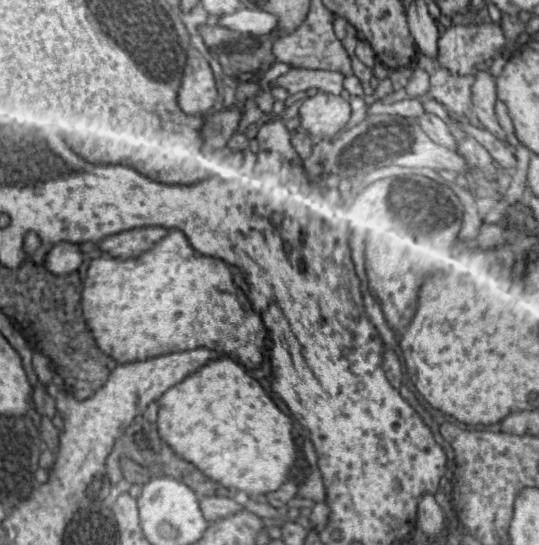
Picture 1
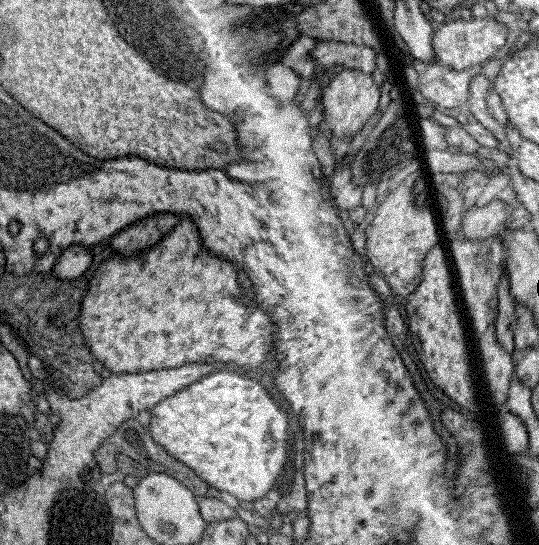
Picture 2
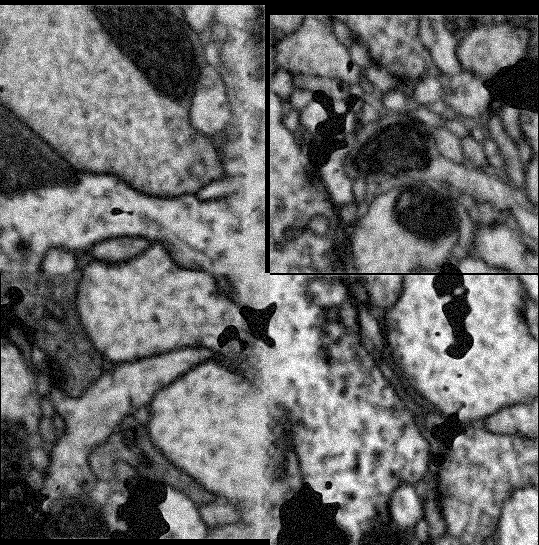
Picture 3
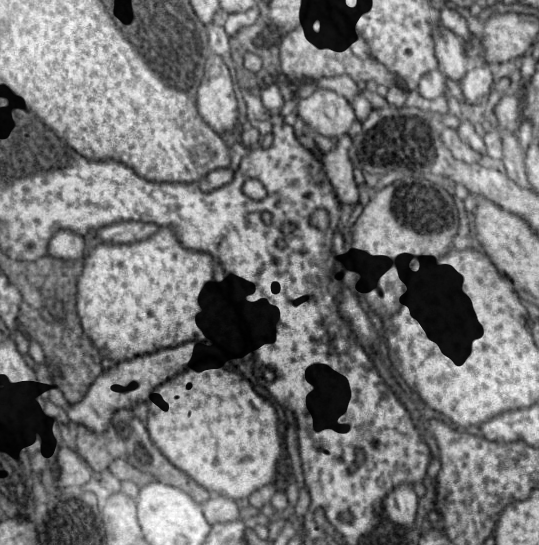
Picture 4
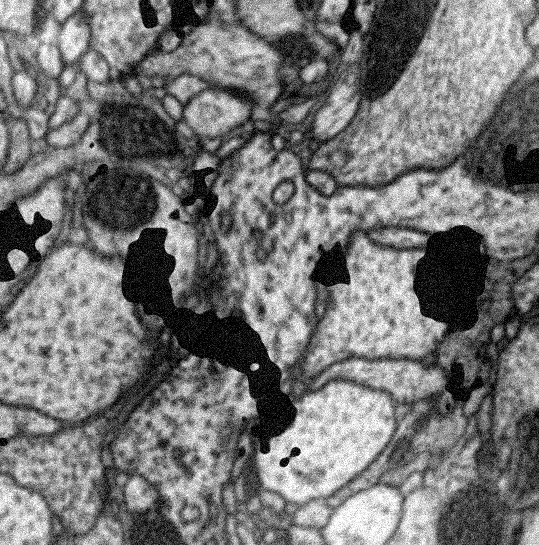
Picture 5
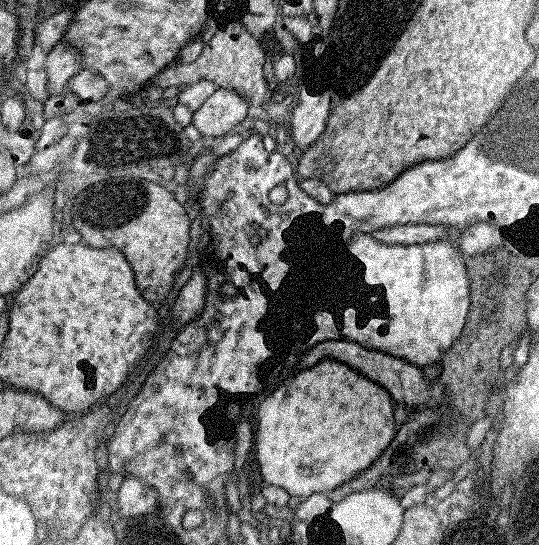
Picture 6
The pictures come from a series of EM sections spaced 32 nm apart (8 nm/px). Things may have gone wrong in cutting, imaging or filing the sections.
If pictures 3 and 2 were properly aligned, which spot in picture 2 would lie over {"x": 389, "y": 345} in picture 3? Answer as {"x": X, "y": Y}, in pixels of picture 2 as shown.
{"x": 410, "y": 331}

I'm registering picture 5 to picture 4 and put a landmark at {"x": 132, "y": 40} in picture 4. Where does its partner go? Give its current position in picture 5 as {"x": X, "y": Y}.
{"x": 417, "y": 39}

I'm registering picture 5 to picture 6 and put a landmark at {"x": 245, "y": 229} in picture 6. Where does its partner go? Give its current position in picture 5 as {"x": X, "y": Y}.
{"x": 251, "y": 241}

